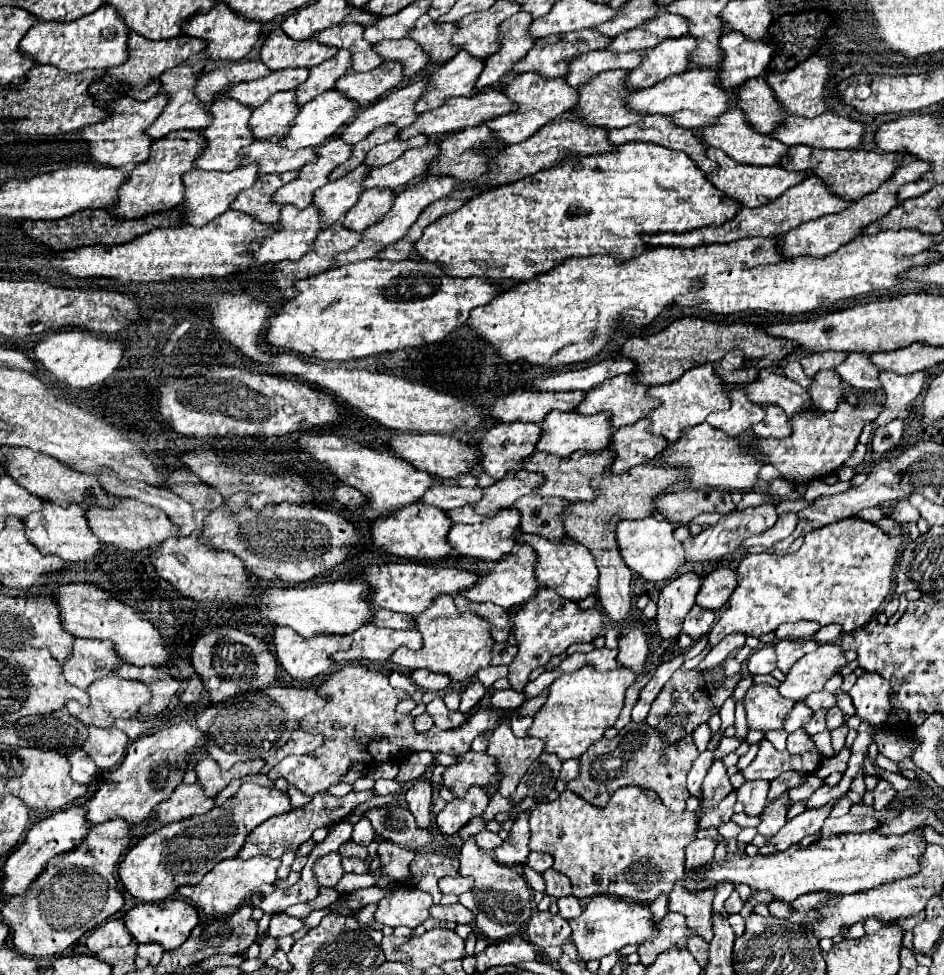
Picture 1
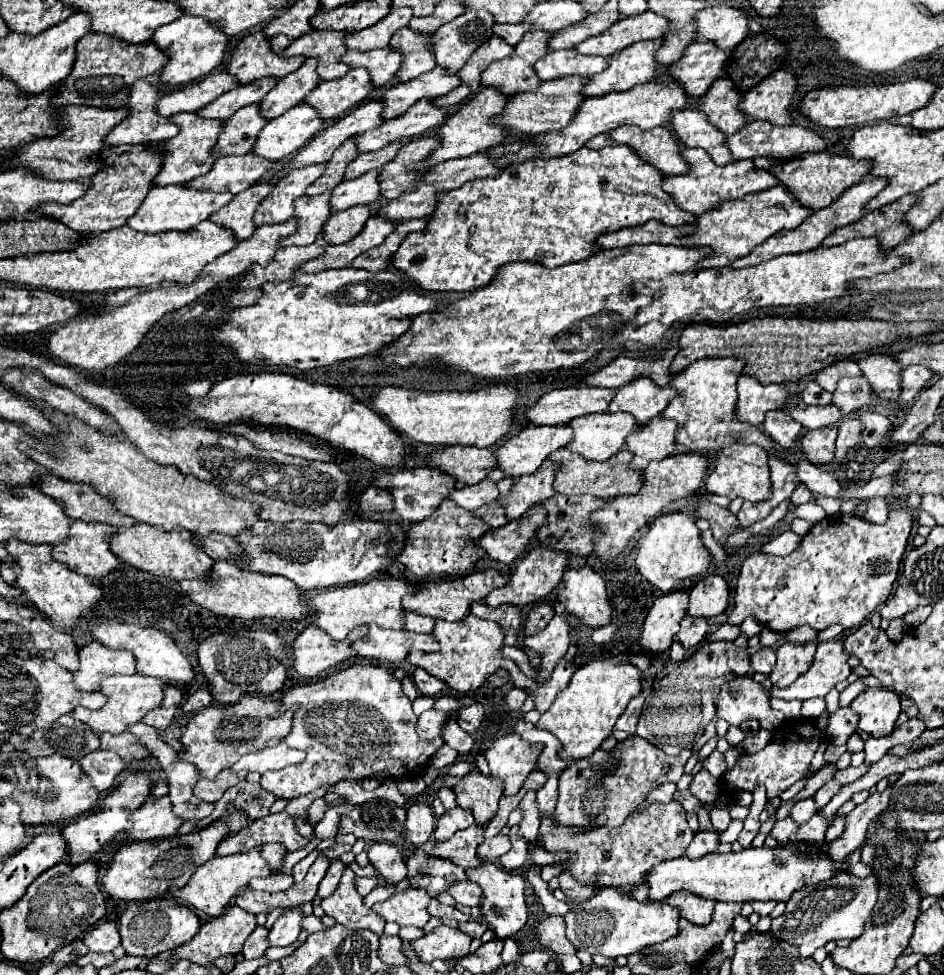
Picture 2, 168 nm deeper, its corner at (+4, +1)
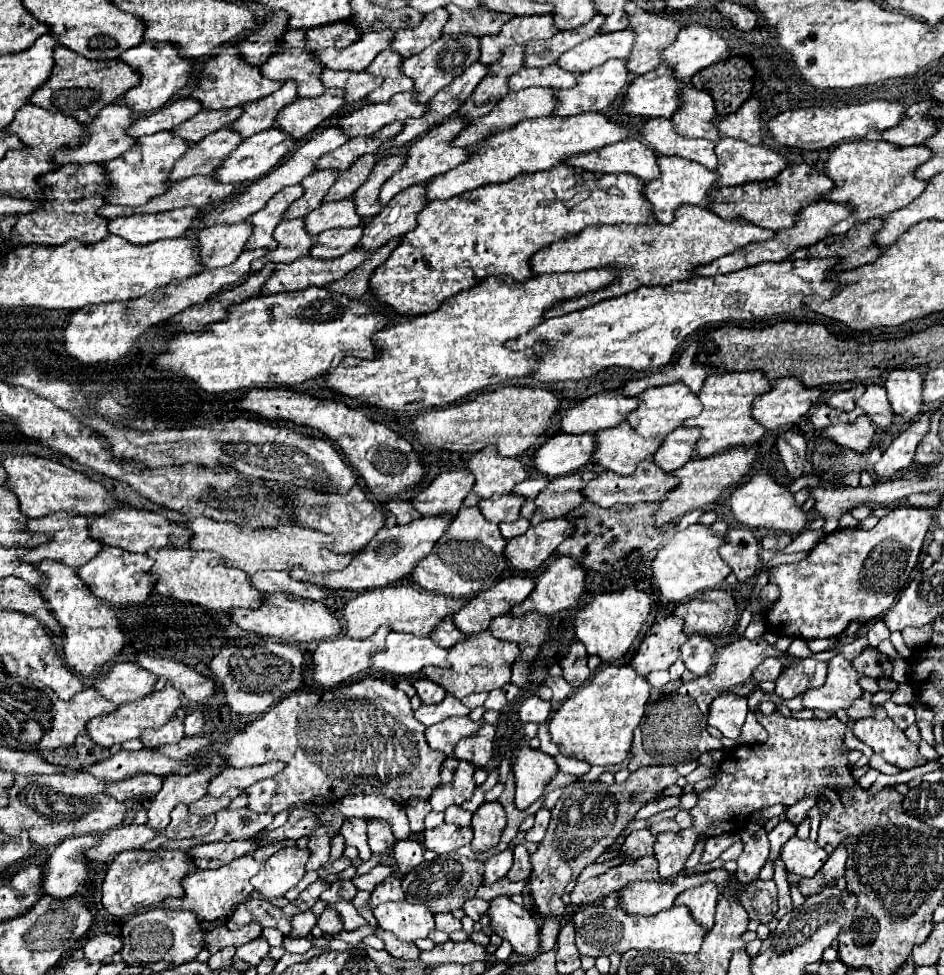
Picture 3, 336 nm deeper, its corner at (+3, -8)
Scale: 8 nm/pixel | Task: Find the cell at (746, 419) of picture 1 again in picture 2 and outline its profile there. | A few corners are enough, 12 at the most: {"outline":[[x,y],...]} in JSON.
{"outline":[[739,378],[737,418],[761,426],[787,404],[783,384]]}

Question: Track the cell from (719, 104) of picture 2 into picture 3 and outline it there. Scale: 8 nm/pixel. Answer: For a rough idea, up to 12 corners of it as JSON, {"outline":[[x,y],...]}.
{"outline":[[686,87],[672,117],[684,137],[714,143],[716,107],[712,95]]}

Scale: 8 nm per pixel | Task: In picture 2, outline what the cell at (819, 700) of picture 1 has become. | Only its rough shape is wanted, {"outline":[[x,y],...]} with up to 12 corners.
{"outline":[[863,680],[849,684],[841,692],[841,706],[849,706],[867,690]]}

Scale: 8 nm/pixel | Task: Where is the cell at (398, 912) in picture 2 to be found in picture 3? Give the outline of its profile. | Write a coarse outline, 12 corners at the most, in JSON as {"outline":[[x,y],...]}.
{"outline":[[382,903],[380,929],[402,941],[424,939],[434,917],[422,903]]}

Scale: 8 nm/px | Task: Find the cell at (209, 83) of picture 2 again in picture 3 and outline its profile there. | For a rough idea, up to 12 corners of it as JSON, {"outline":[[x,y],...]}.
{"outline":[[178,99],[138,117],[128,135],[174,129],[200,111],[198,99]]}

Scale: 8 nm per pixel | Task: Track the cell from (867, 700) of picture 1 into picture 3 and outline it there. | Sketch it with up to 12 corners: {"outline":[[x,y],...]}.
{"outline":[[882,705],[854,723],[854,735],[900,769],[924,765],[918,745]]}

